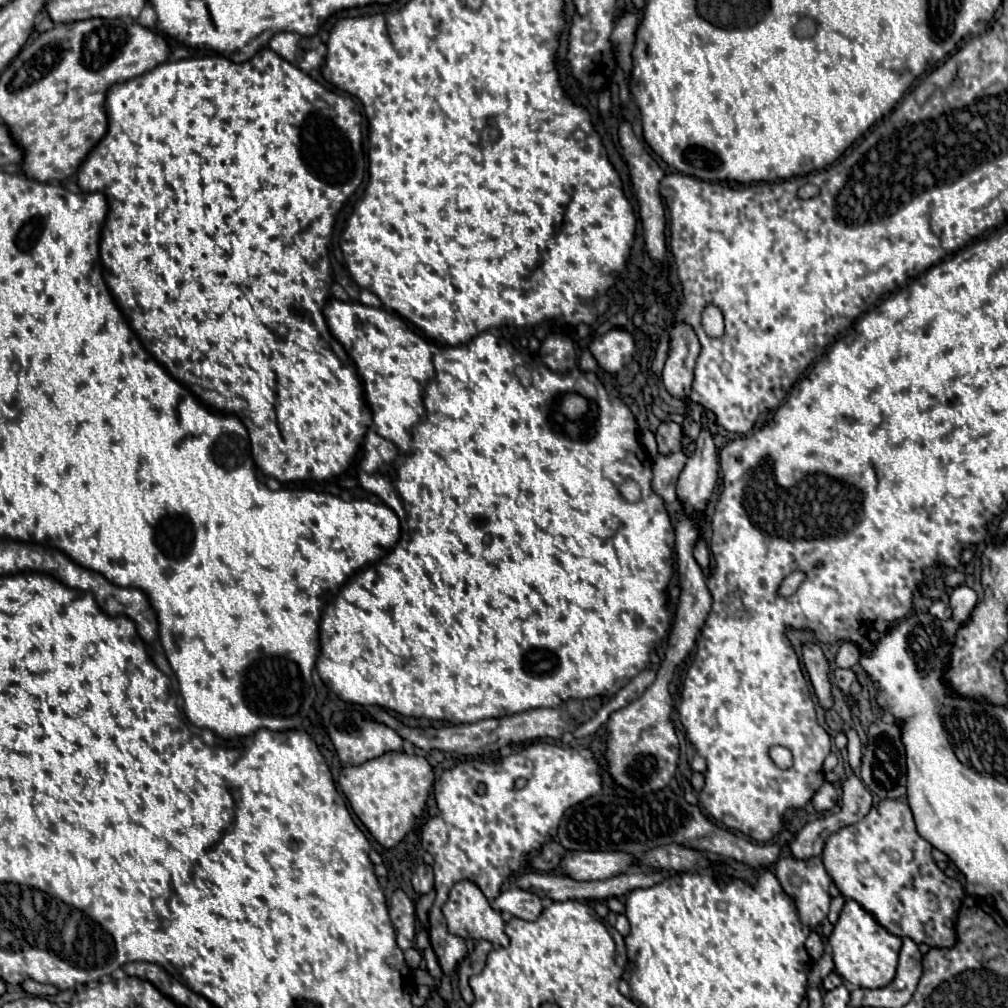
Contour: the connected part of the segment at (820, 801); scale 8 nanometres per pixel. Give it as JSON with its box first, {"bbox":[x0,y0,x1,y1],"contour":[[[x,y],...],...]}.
{"bbox":[812,782,838,810],"contour":[[[824,782],[824,784],[820,786],[820,790],[814,794],[812,804],[814,804],[816,810],[830,810],[830,808],[834,808],[836,800],[838,800],[836,788],[834,788],[830,782]]]}

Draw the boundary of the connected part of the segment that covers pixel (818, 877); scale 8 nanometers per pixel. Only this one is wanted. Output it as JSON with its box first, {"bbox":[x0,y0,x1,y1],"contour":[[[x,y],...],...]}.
{"bbox":[774,854,832,928],"contour":[[[782,854],[778,858],[778,862],[774,864],[774,872],[776,872],[776,878],[780,880],[782,888],[786,890],[786,894],[796,902],[802,924],[806,924],[810,928],[816,928],[828,916],[828,908],[830,908],[828,888],[832,884],[832,878],[826,872],[822,860],[820,858],[810,858],[810,860],[798,862],[796,858],[790,858],[788,854]]]}

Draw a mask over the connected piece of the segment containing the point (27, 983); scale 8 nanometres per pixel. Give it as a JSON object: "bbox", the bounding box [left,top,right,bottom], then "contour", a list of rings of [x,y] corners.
{"bbox":[21,979,60,996],"contour":[[[31,979],[25,980],[21,986],[27,993],[33,996],[52,996],[56,995],[60,991],[55,986],[40,984]]]}

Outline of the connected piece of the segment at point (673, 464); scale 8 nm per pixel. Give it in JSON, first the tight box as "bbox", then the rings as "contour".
{"bbox":[652,452,686,502],"contour":[[[670,452],[670,454],[658,454],[652,466],[654,472],[654,480],[652,486],[654,490],[666,500],[666,502],[676,502],[676,482],[678,482],[678,474],[682,472],[686,464],[686,456],[682,452]]]}

